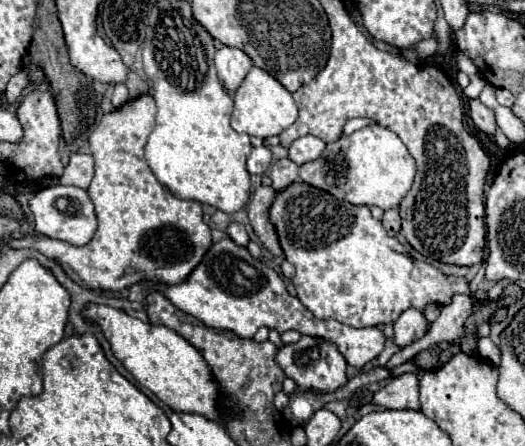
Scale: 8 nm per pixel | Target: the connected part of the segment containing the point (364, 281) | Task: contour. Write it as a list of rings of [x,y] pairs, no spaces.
[[[293,182],[283,192],[275,194],[273,206],[269,208],[269,220],[277,230],[285,260],[297,268],[293,276],[297,298],[317,318],[333,318],[353,328],[367,328],[395,322],[399,314],[411,306],[423,310],[429,302],[447,304],[453,294],[471,294],[465,278],[447,278],[431,264],[413,260],[405,252],[403,244],[397,238],[391,238],[383,224],[371,216],[367,206],[337,200],[329,192],[313,188],[305,182]]]

